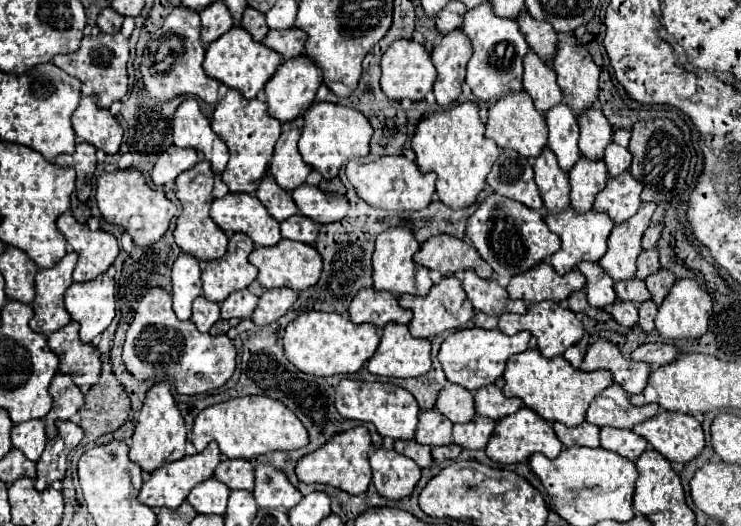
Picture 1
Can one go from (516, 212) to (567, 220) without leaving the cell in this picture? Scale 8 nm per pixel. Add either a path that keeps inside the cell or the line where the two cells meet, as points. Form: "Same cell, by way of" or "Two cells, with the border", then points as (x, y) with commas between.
Two cells, with the border (544, 215), (545, 222), (550, 231), (556, 233), (561, 241), (560, 249), (546, 261)

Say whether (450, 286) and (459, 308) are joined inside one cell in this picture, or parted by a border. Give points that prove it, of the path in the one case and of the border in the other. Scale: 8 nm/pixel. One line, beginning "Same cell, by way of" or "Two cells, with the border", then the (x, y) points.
Same cell, by way of (456, 297)

